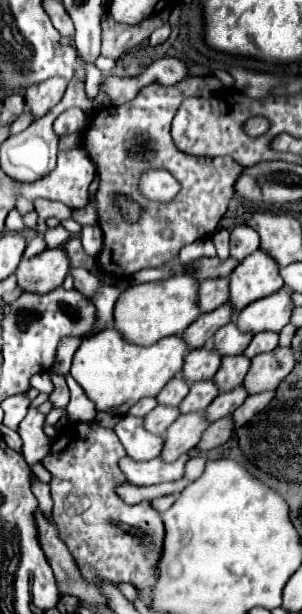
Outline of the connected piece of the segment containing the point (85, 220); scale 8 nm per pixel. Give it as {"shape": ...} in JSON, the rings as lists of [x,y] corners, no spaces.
{"shape":[[[90,199],[90,203],[88,203],[86,207],[82,207],[82,209],[78,209],[78,211],[72,211],[72,219],[76,219],[76,221],[82,223],[82,225],[96,225],[96,223],[98,223],[96,217],[98,217],[98,213],[96,213],[96,203],[94,203],[94,199]]]}

